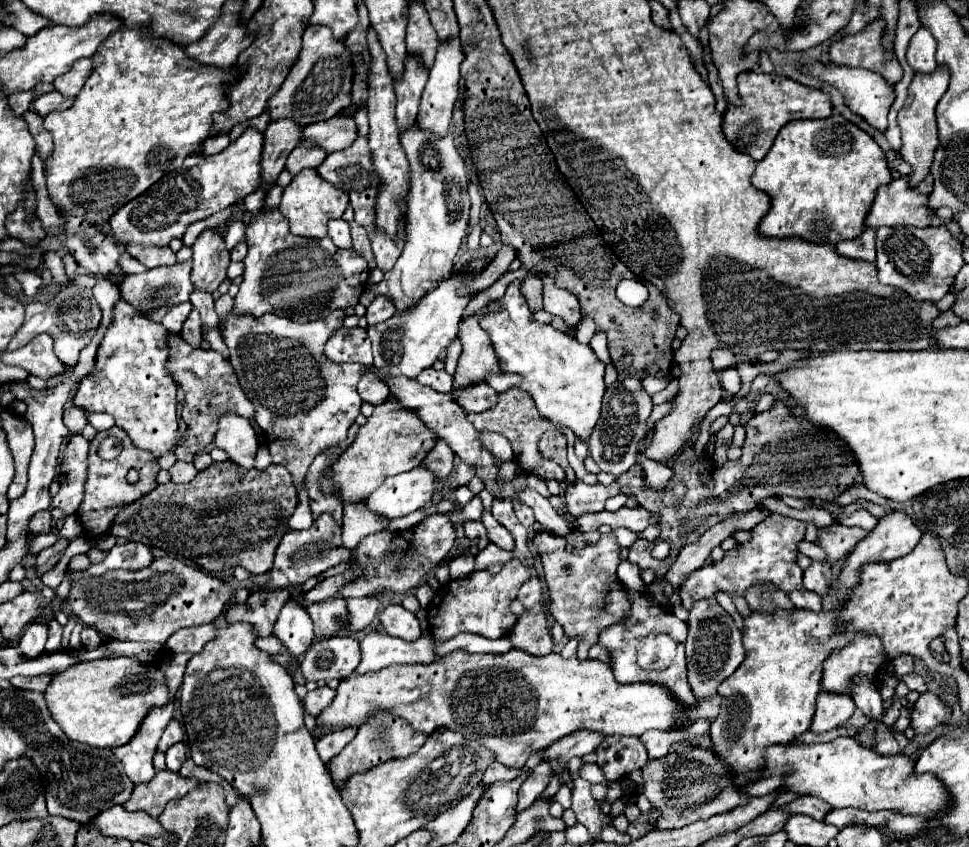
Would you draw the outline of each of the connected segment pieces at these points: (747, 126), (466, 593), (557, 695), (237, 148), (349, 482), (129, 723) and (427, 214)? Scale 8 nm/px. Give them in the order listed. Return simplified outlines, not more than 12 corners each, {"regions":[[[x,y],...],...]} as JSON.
{"regions":[[[776,74],[738,76],[722,128],[762,160],[790,120],[832,114],[826,92]],[[520,560],[472,572],[434,594],[436,642],[460,632],[502,638],[510,602],[536,574]],[[464,650],[352,674],[314,738],[378,708],[522,768],[576,730],[714,720],[604,662]],[[256,128],[188,156],[110,216],[122,244],[168,244],[260,184]],[[380,404],[322,480],[362,500],[422,464],[438,436]],[[136,658],[54,674],[44,694],[66,736],[124,746],[164,674]],[[414,124],[402,256],[384,274],[396,310],[454,268],[468,172],[454,136]]]}

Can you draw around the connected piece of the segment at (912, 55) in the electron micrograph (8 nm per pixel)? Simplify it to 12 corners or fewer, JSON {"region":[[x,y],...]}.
{"region":[[920,28],[906,58],[916,72],[934,72],[936,40]]}

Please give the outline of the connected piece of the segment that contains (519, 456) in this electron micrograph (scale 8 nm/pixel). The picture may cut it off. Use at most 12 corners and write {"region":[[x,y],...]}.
{"region":[[522,388],[498,394],[496,408],[468,414],[478,432],[498,432],[514,460],[544,482],[564,470],[542,458],[538,438],[550,424]]}

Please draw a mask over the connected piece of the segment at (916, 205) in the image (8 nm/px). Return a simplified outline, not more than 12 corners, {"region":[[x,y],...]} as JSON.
{"region":[[908,176],[878,190],[866,226],[930,226]]}

